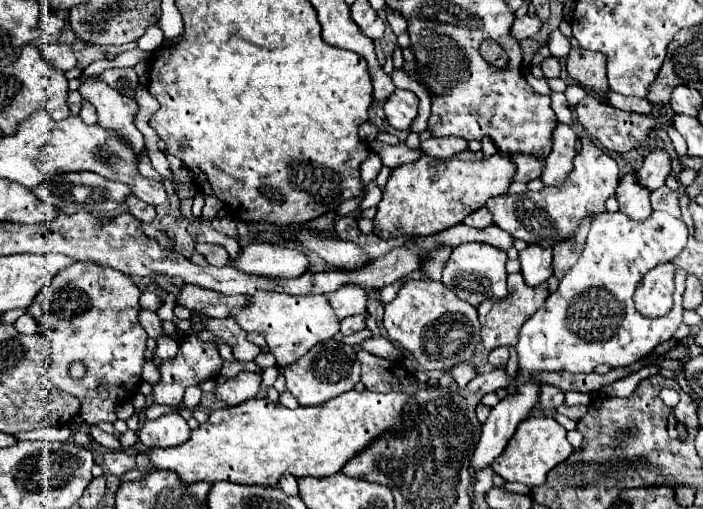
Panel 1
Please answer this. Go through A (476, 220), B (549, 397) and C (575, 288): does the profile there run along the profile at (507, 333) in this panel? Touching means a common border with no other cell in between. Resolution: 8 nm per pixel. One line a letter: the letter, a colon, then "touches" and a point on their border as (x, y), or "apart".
A: apart
B: apart
C: touches (530, 317)

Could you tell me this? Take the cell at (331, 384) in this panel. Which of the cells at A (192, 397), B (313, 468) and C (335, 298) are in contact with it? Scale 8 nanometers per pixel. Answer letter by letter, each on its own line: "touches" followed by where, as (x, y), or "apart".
A: apart
B: touches (326, 401)
C: apart

